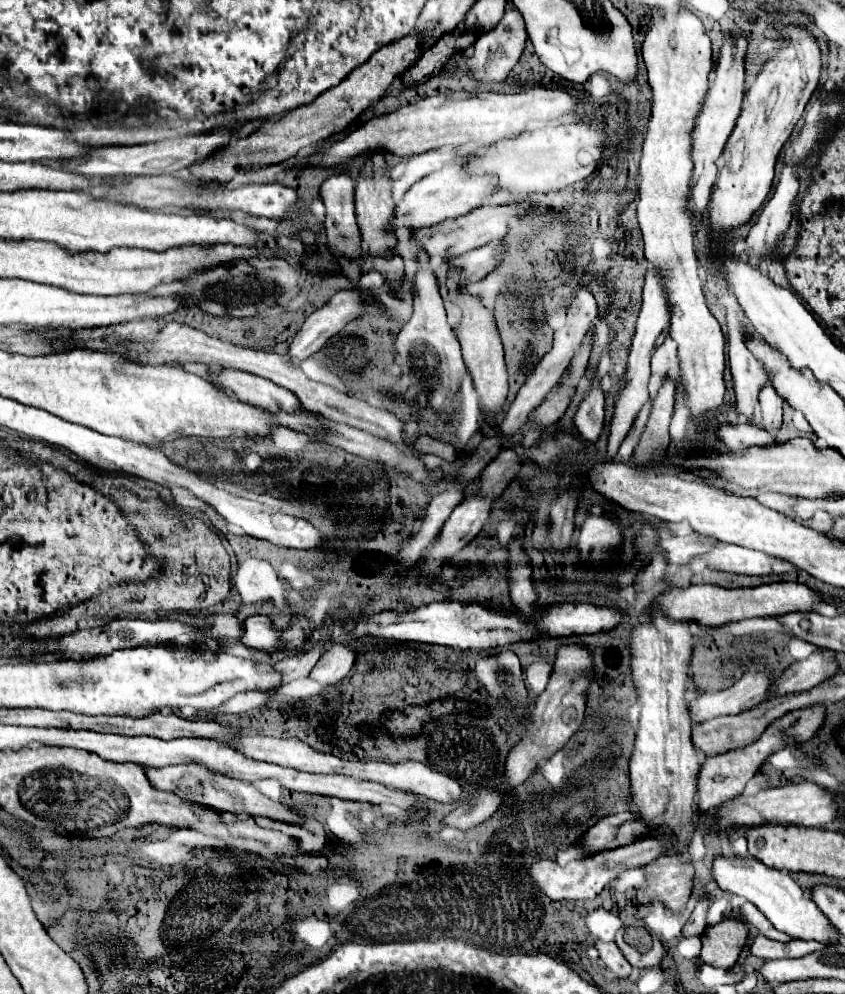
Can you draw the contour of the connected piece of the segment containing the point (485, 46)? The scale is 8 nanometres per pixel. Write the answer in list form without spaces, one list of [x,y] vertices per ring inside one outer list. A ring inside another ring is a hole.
[[[516,9],[504,13],[498,27],[494,27],[488,33],[482,33],[476,39],[474,55],[470,59],[466,59],[464,71],[470,73],[474,79],[480,79],[480,81],[504,81],[508,77],[508,73],[514,69],[514,65],[518,63],[526,39],[528,39],[528,35],[526,35],[524,19],[520,19],[520,13]]]

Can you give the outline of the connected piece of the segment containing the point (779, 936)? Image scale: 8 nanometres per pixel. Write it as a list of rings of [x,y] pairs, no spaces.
[[[744,903],[742,905],[742,917],[746,919],[748,925],[754,925],[762,935],[766,935],[768,939],[776,939],[776,941],[790,941],[790,935],[774,929],[774,925],[752,905],[752,903]]]

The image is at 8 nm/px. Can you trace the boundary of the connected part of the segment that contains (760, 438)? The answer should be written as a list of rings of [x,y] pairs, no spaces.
[[[718,425],[714,435],[730,449],[744,451],[744,447],[766,447],[770,443],[770,433],[754,425]]]

